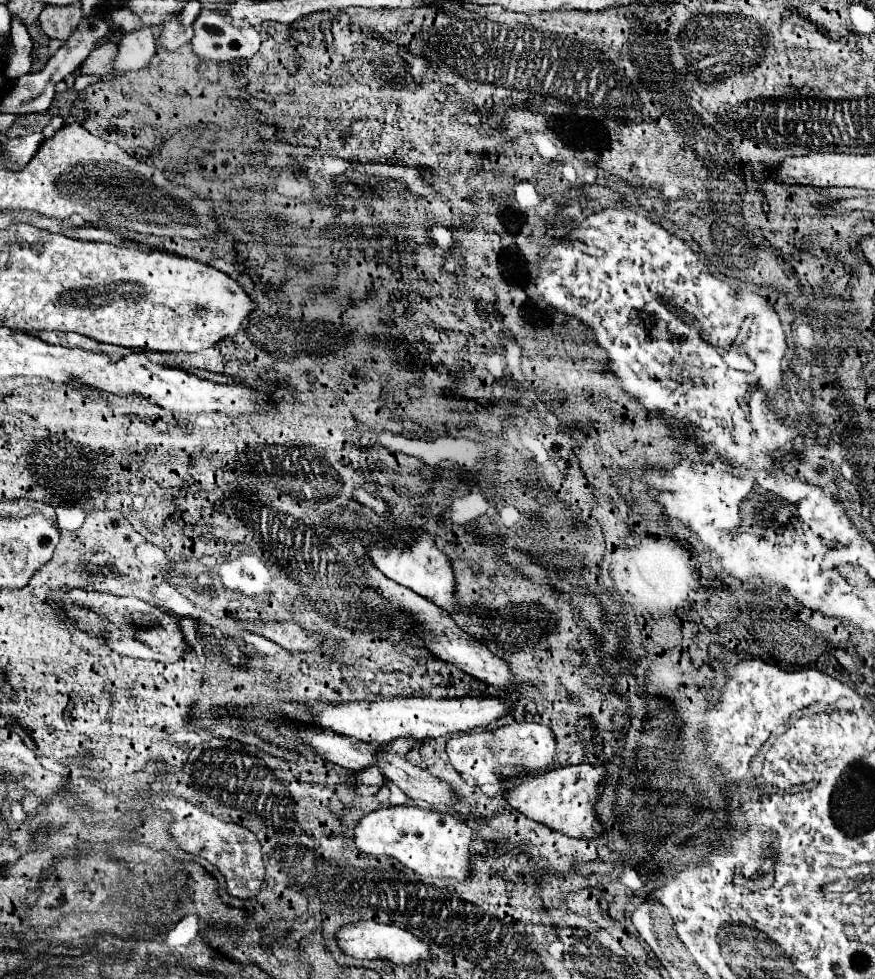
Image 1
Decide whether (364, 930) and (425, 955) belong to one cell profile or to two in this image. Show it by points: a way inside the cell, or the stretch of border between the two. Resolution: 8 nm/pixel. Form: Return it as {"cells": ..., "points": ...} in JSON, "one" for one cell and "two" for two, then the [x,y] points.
{"cells":"one","points":[[417,950]]}

